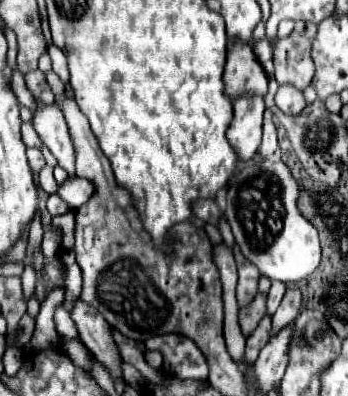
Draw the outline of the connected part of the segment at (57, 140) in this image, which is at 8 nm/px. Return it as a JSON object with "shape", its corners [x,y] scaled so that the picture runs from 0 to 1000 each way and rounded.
{"shape":[[[101,258],[101,288],[95,288],[95,318],[124,354],[124,364],[147,379],[147,389],[164,399],[164,414],[193,429],[198,449],[216,449],[216,389],[204,369],[204,343],[193,328],[193,313],[181,308],[181,283],[164,263],[124,263]]]}

